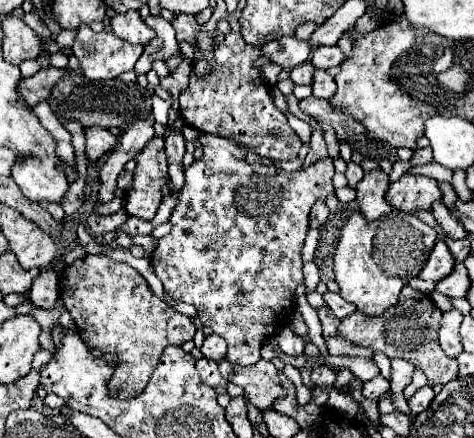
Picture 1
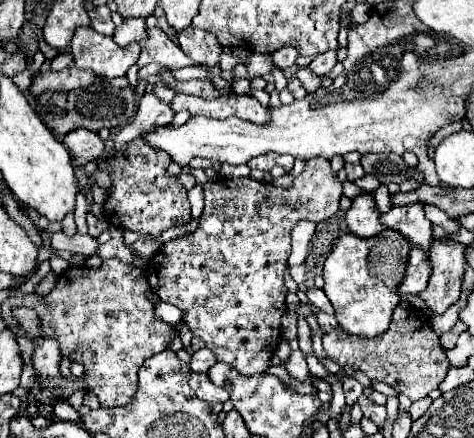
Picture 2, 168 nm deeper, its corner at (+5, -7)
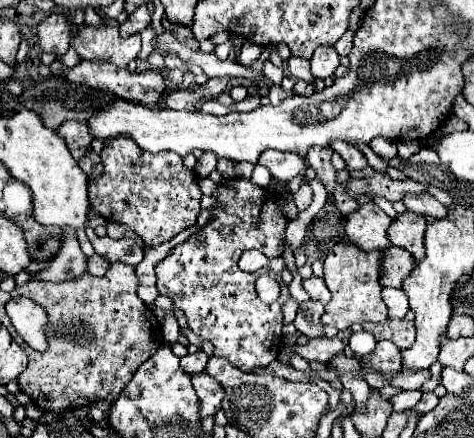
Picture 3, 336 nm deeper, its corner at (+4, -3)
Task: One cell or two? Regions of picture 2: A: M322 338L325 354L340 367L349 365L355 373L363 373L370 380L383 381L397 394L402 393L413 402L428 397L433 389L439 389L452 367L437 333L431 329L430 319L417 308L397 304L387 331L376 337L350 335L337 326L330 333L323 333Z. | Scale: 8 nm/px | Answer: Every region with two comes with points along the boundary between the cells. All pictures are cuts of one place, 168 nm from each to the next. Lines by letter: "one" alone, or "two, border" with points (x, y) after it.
A: one

